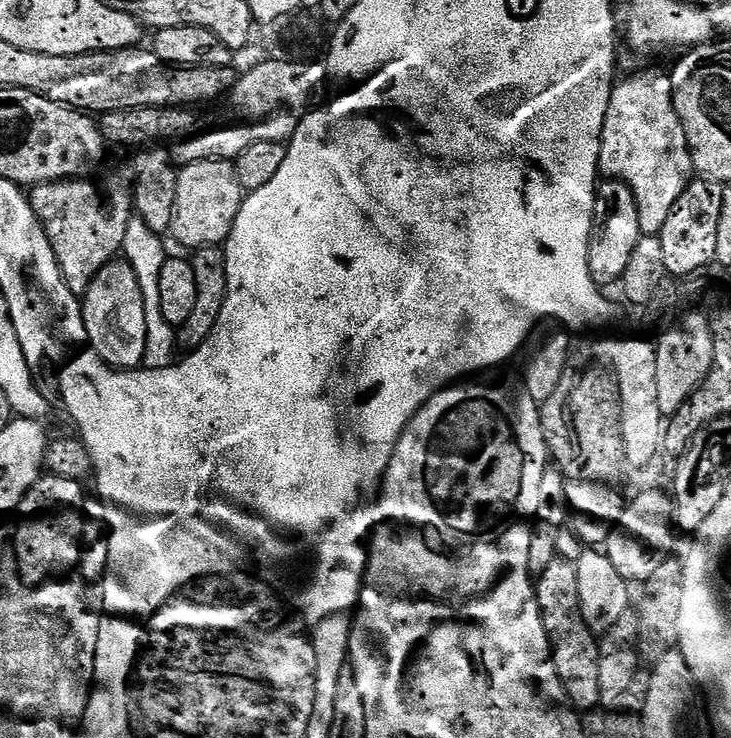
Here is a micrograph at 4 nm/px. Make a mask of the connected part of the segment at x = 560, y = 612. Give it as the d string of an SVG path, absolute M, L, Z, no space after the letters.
M556 559L542 570L535 581L536 597L540 607L540 617L546 626L548 640L552 644L552 661L558 670L564 692L577 713L585 714L600 704L598 686L598 658L600 645L598 638L586 626L582 618L582 606L578 606L578 570L570 560Z

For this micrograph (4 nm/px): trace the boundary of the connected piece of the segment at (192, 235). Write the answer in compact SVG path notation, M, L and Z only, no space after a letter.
M203 160L183 165L179 174L170 236L187 250L223 245L232 232L246 195L236 177L235 163L227 160Z

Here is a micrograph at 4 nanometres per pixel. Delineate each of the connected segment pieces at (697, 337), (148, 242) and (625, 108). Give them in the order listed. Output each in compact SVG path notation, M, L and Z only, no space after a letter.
M692 310L688 317L681 322L680 328L672 328L656 344L658 358L658 410L661 417L673 416L694 394L694 390L708 377L708 371L714 358L714 342L712 330L707 315L703 316L700 310Z
M134 218L126 226L126 238L122 249L123 259L134 270L134 278L138 280L138 290L142 290L142 306L146 306L146 354L143 367L167 368L173 363L172 355L178 352L177 329L162 318L162 305L158 299L158 282L162 275L162 266L169 260L170 252L164 249L165 237L161 233L150 230L146 222Z
M636 72L613 87L610 106L606 110L606 122L602 126L600 139L599 171L608 178L619 178L634 190L638 206L640 231L645 235L655 235L662 230L674 202L688 189L693 175L692 156L688 152L688 143L682 122L676 113L672 101L672 77L665 72Z

